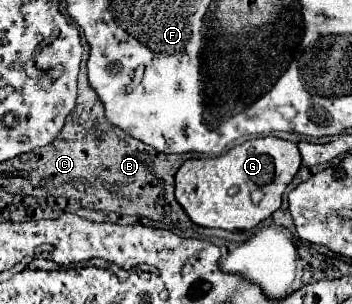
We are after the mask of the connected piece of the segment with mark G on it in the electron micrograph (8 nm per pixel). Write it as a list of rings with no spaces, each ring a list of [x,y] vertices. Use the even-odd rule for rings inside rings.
[[[258,137],[244,141],[242,145],[232,147],[224,155],[212,157],[212,159],[190,159],[184,161],[182,167],[176,173],[176,199],[186,211],[186,215],[202,227],[220,227],[228,231],[240,231],[240,229],[254,229],[260,221],[270,217],[274,211],[282,205],[282,193],[288,187],[288,183],[294,179],[302,165],[302,157],[298,151],[298,145],[292,141],[284,141],[278,137]],[[238,187],[236,195],[230,195],[228,189]]]

